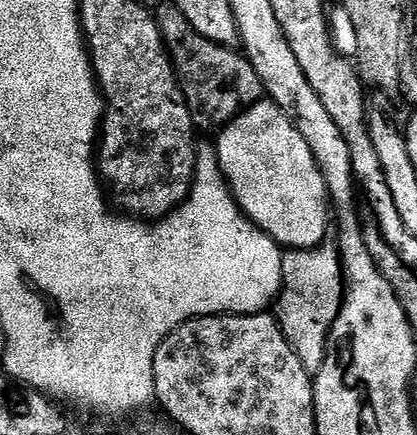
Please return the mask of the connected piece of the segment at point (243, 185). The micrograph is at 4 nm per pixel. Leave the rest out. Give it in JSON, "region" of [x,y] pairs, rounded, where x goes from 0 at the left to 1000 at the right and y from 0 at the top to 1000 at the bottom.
{"region":[[[628,228],[597,251],[583,251],[537,297],[518,308],[516,340],[525,384],[540,416],[559,441],[559,453],[609,513],[652,554],[686,575],[751,572],[782,552],[779,524],[794,517],[794,464],[789,441],[775,421],[775,402],[746,356],[746,338],[727,322],[727,310],[707,301],[698,274],[659,234]]]}

